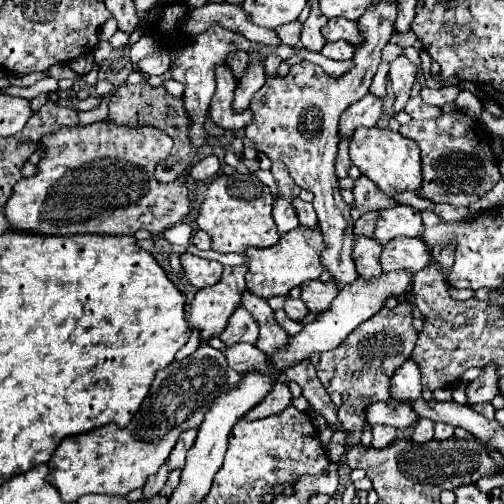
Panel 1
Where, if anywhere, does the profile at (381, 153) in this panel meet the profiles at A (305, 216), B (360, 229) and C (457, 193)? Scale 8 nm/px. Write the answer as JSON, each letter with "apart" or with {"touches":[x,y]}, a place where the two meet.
{"A":"apart","B":"apart","C":{"touches":[419,155]}}

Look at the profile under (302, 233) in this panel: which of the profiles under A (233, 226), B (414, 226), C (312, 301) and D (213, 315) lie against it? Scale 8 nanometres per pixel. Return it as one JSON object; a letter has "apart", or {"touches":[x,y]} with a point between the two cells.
{"A":{"touches":[262,247]},"B":"apart","C":{"touches":[308,281]},"D":{"touches":[245,276]}}

